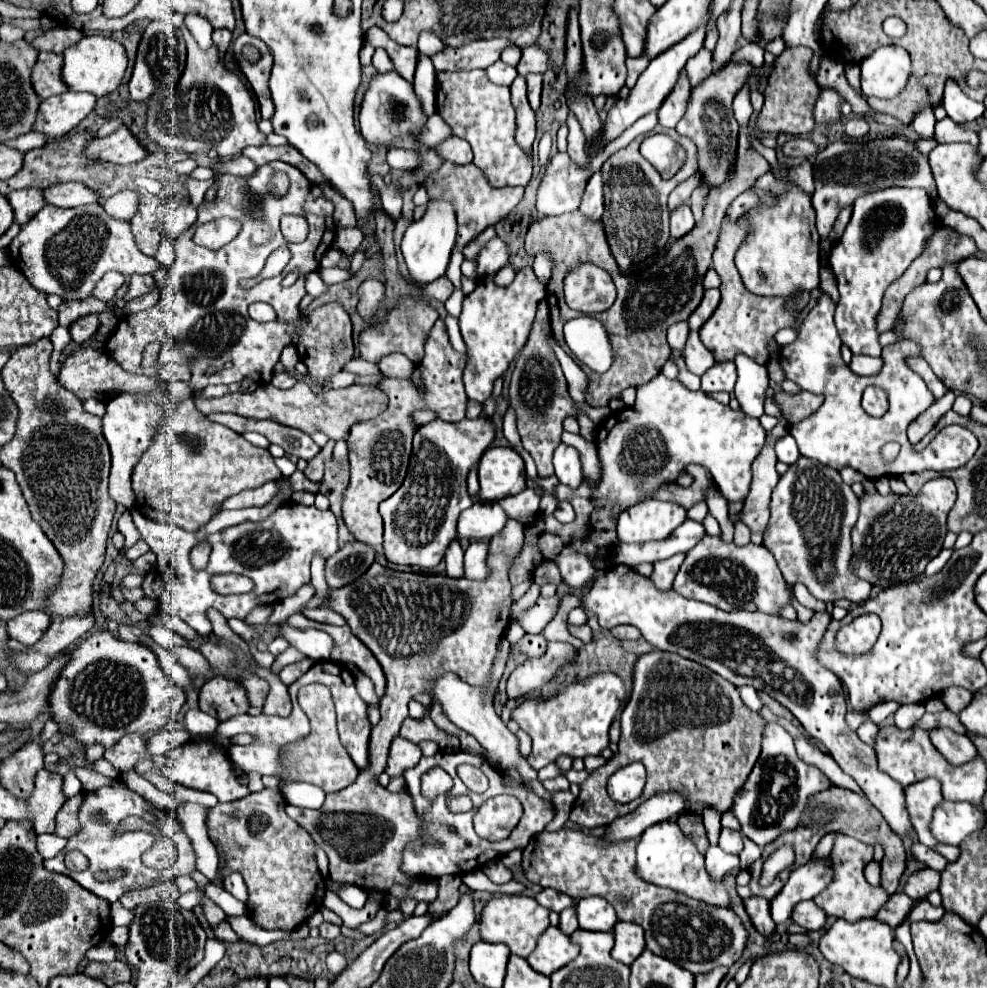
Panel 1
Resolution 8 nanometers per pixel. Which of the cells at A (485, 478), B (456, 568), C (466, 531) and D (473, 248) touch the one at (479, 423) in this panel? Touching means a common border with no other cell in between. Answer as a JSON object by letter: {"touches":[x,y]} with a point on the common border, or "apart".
{"A":{"touches":[481,456]},"B":{"touches":[447,547]},"C":{"touches":[458,518]},"D":"apart"}

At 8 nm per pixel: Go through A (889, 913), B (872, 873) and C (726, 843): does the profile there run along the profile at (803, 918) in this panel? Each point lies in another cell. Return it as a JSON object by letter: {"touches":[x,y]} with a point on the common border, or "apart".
{"A":"apart","B":"apart","C":"apart"}

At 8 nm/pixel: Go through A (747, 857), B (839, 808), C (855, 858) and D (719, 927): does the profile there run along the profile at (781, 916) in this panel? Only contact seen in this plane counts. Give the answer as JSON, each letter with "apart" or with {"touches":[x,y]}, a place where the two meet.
{"A":"apart","B":{"touches":[788,878]},"C":{"touches":[831,879]},"D":"apart"}

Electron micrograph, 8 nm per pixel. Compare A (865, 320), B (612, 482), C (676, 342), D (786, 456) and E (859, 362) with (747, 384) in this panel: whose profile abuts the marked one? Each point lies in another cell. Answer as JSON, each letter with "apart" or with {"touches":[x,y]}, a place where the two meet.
{"A":"apart","B":{"touches":[747,415]},"C":"apart","D":"apart","E":"apart"}

